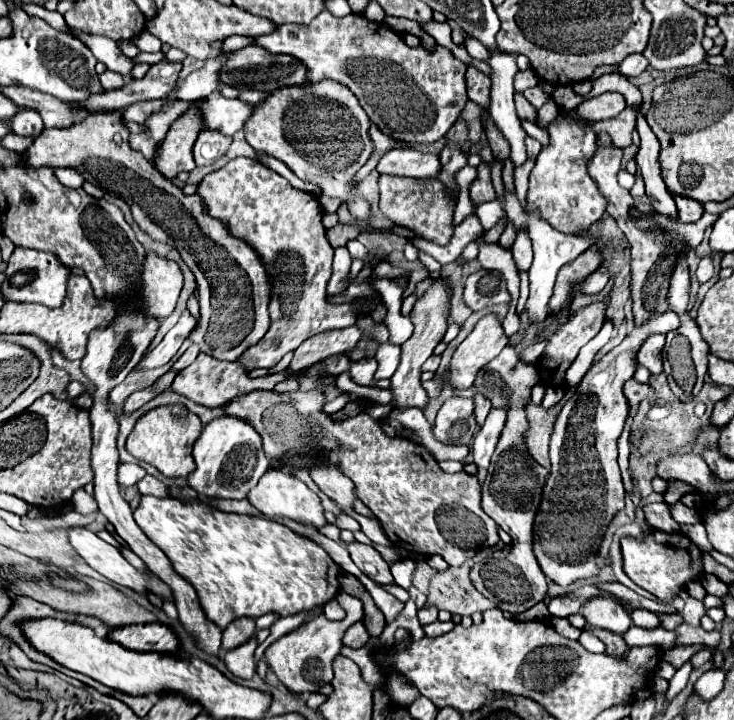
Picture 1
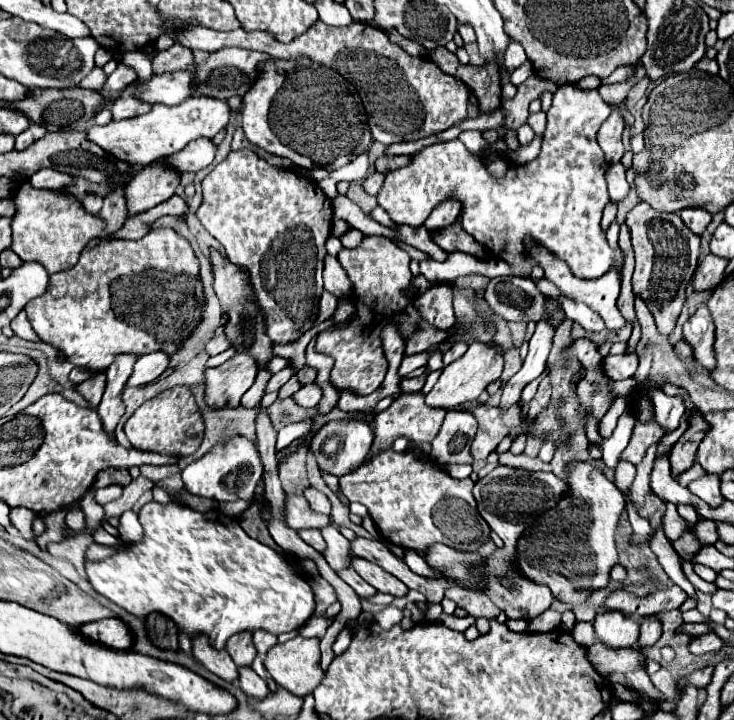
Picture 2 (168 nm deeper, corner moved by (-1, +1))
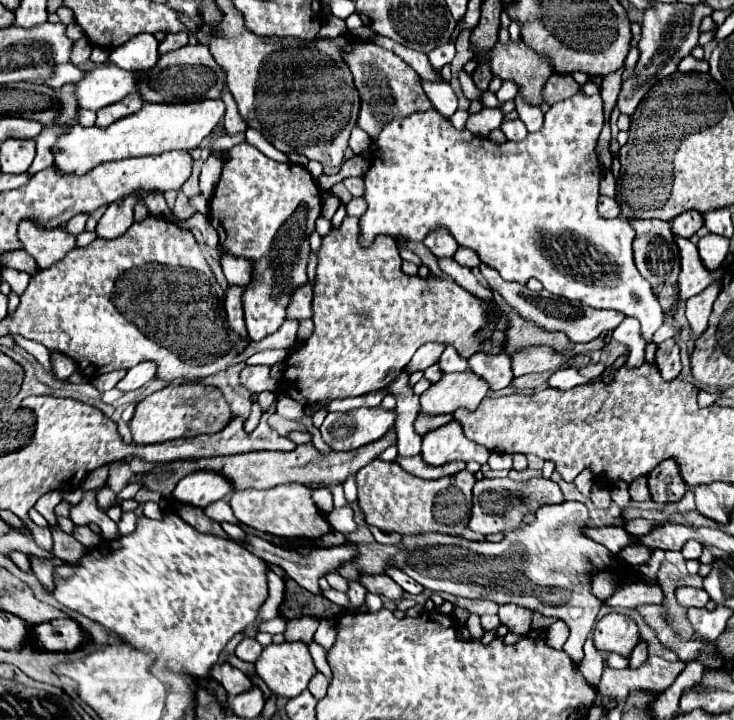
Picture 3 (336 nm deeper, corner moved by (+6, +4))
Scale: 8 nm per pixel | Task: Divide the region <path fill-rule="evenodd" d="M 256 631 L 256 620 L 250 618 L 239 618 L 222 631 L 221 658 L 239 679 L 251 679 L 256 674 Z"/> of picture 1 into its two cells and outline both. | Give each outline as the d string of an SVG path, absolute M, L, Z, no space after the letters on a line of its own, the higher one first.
M239 618L230 623L226 630L222 631L221 652L235 650L243 646L249 639L256 637L256 620Z
M254 638L249 639L243 646L235 650L221 652L221 658L227 669L239 679L251 679L256 674L254 652L258 643Z

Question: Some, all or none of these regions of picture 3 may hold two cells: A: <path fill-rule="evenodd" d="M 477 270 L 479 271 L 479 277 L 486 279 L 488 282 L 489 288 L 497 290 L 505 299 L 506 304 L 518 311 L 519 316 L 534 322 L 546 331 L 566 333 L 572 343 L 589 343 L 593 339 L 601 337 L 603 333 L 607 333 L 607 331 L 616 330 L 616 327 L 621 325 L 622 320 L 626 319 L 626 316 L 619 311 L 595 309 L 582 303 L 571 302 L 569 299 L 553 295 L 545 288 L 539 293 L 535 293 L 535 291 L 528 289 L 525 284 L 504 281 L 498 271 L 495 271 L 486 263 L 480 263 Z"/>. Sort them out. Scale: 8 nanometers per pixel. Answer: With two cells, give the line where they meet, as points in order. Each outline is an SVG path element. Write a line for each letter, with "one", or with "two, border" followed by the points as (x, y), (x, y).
A: one

